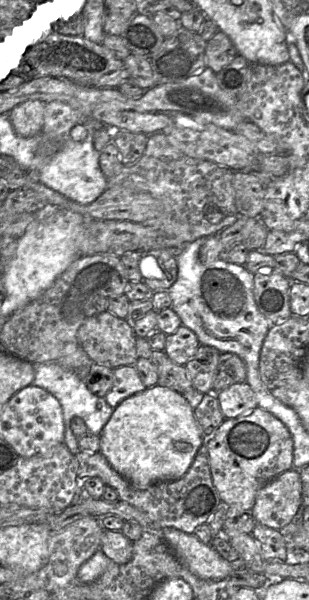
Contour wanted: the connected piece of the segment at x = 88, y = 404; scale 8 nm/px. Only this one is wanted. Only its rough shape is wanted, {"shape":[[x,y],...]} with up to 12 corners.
{"shape":[[59,362],[34,364],[33,385],[60,403],[63,443],[81,451],[73,417],[100,436],[114,408]]}

